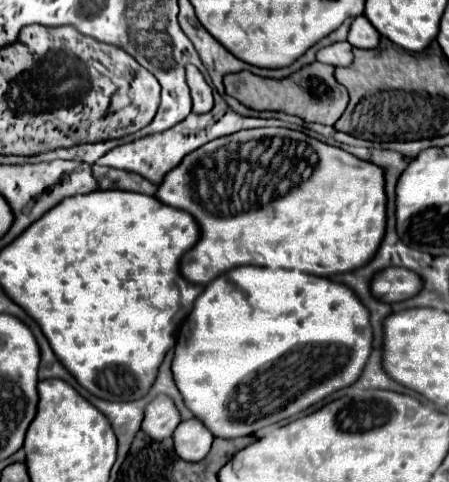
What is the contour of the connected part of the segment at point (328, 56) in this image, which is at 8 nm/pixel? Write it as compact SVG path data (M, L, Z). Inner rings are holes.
M342 41L342 43L334 43L330 47L324 47L318 51L316 59L320 63L326 63L326 65L332 65L332 67L348 67L352 61L354 61L354 55L352 55L352 45L348 41Z

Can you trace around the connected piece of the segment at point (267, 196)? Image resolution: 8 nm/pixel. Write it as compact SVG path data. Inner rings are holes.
M246 129L214 139L186 155L184 161L164 177L156 197L166 205L192 213L200 225L200 241L180 263L182 275L198 285L206 285L240 265L298 269L320 277L348 273L364 267L364 263L376 255L376 247L380 247L386 231L388 199L380 167L292 129ZM286 185L294 187L286 191Z

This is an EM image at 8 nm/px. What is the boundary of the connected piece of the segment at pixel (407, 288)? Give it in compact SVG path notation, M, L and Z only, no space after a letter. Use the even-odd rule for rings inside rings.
M388 267L372 279L372 293L384 303L406 301L412 295L418 295L420 287L424 287L420 275L402 267Z

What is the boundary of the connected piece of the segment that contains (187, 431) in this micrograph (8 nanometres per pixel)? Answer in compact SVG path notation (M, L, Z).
M198 419L182 421L174 431L174 449L184 461L200 461L208 455L214 435Z

